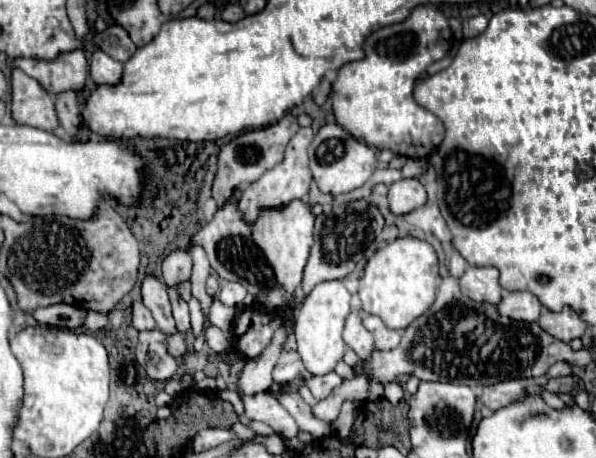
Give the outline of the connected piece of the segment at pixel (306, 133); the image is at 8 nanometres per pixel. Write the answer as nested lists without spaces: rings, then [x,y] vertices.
[[[300,127],[298,133],[290,139],[286,153],[284,153],[284,161],[278,163],[274,169],[266,171],[264,177],[260,177],[260,181],[250,183],[240,195],[238,195],[238,205],[240,211],[244,213],[244,217],[248,221],[256,219],[256,213],[260,207],[276,207],[276,205],[286,205],[292,199],[300,199],[308,193],[310,183],[312,183],[312,173],[308,169],[308,147],[314,139],[314,131],[312,127]]]

